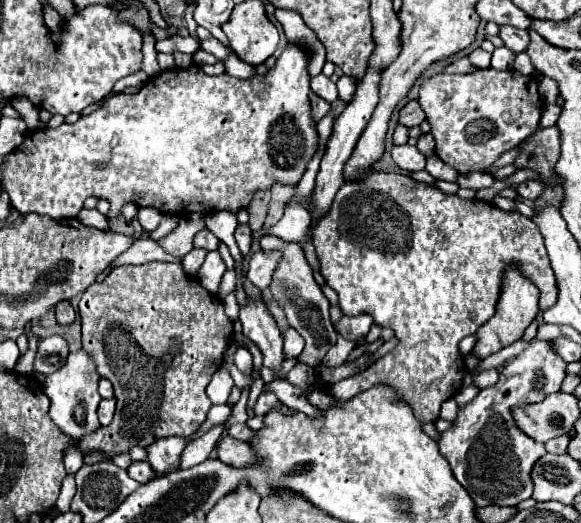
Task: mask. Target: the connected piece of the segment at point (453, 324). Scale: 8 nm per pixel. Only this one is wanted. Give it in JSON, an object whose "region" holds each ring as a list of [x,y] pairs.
{"region":[[[372,172],[368,178],[344,182],[334,202],[312,228],[312,240],[320,258],[320,272],[326,284],[338,292],[338,302],[344,314],[370,314],[376,324],[388,326],[396,332],[398,346],[382,360],[374,362],[358,376],[340,380],[332,386],[332,394],[340,400],[356,396],[374,384],[390,384],[398,394],[412,404],[422,422],[434,424],[440,418],[444,400],[458,394],[466,374],[464,358],[458,352],[458,342],[474,334],[492,314],[500,298],[502,276],[510,266],[516,266],[530,278],[538,290],[540,310],[548,310],[558,300],[556,278],[548,262],[540,232],[532,220],[520,212],[506,212],[488,202],[462,200],[458,194],[444,194],[436,186],[416,182],[406,174]]]}

